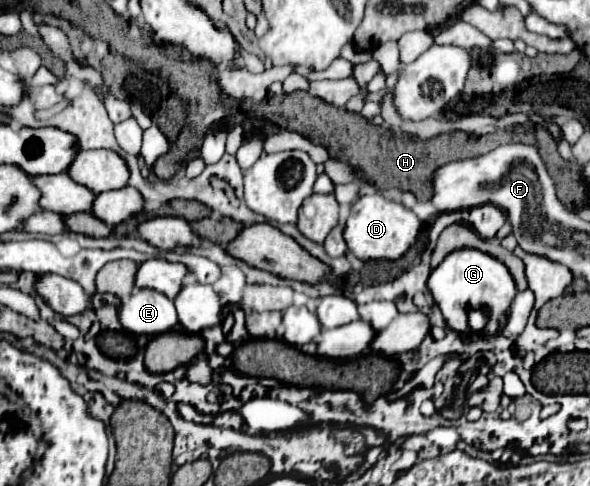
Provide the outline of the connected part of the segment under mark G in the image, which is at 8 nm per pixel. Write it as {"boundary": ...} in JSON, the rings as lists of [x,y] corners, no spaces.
{"boundary":[[[463,248],[463,250],[455,250],[453,254],[449,254],[445,258],[445,262],[441,262],[441,266],[437,266],[427,282],[435,304],[439,306],[445,322],[449,328],[453,328],[457,332],[457,326],[467,326],[465,314],[467,308],[485,302],[489,304],[489,324],[485,328],[485,336],[493,338],[499,336],[507,324],[507,316],[509,316],[509,308],[511,302],[517,294],[515,290],[515,280],[509,274],[507,266],[503,262],[499,262],[497,258],[481,252],[481,250],[473,250],[473,248]]]}

